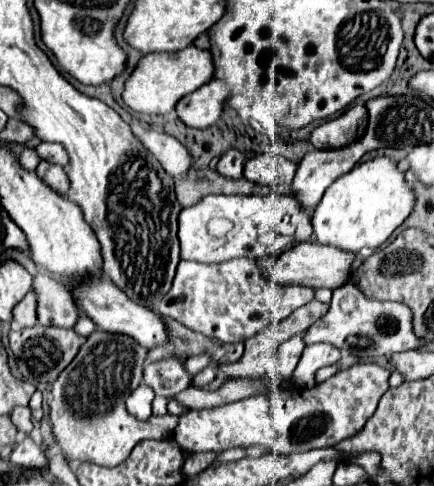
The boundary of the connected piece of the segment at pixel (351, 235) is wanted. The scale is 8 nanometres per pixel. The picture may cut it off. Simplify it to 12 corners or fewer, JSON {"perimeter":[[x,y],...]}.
{"perimeter":[[378,156],[340,176],[312,214],[316,242],[378,248],[414,188]]}

